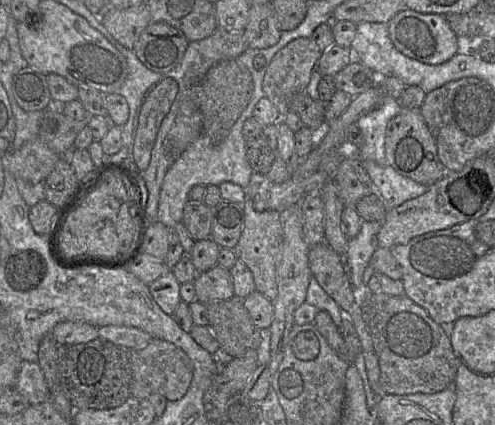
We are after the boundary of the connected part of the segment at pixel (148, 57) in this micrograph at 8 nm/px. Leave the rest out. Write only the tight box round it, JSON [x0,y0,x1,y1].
[133,22,189,73]

